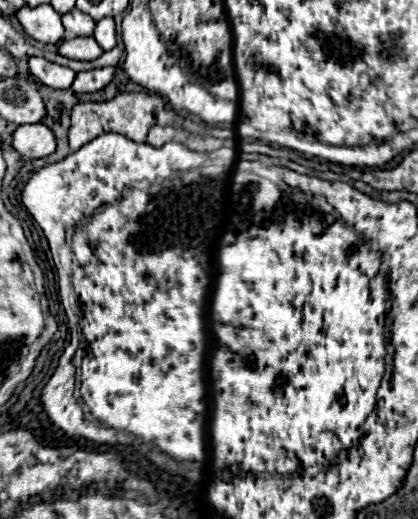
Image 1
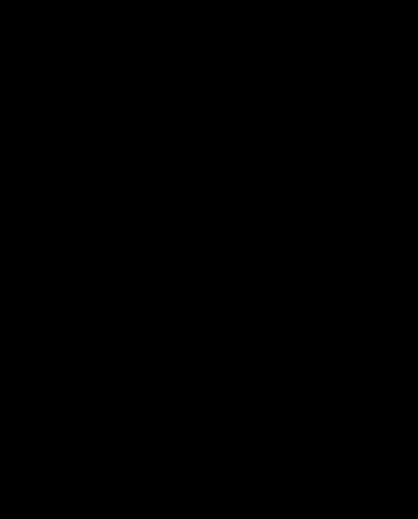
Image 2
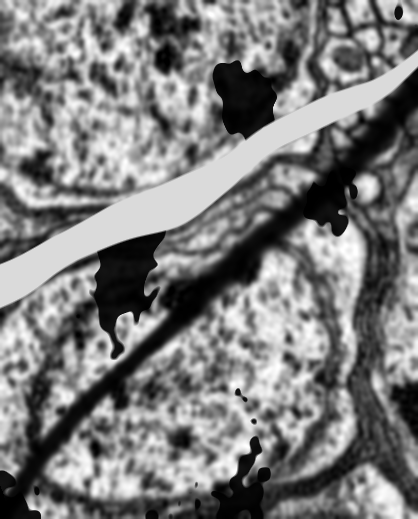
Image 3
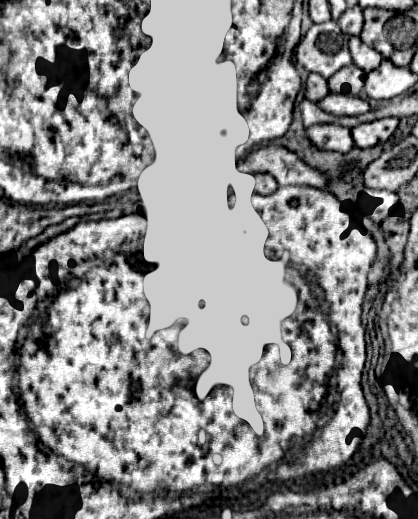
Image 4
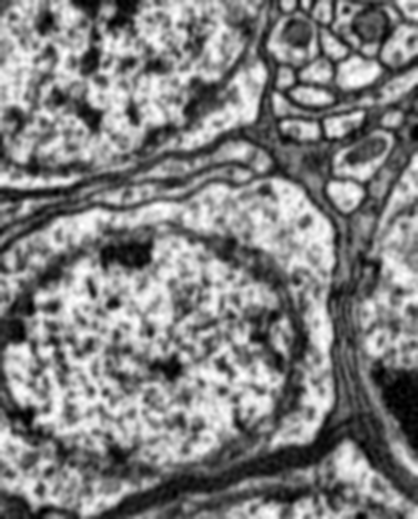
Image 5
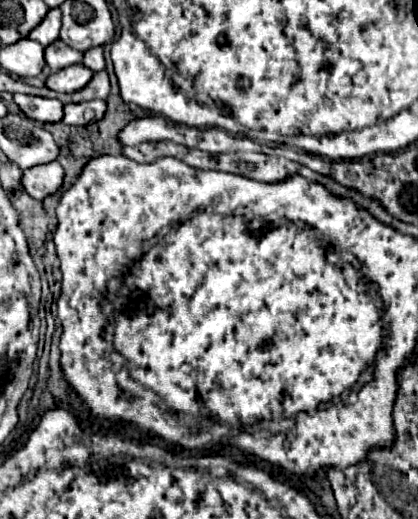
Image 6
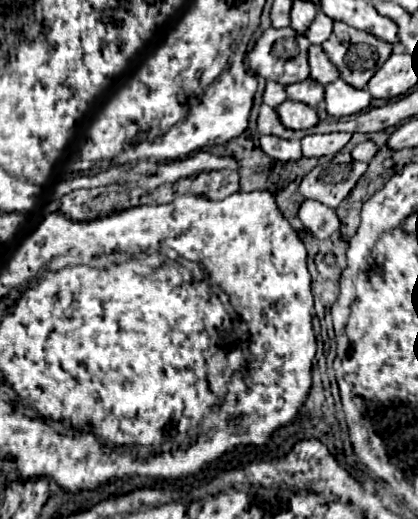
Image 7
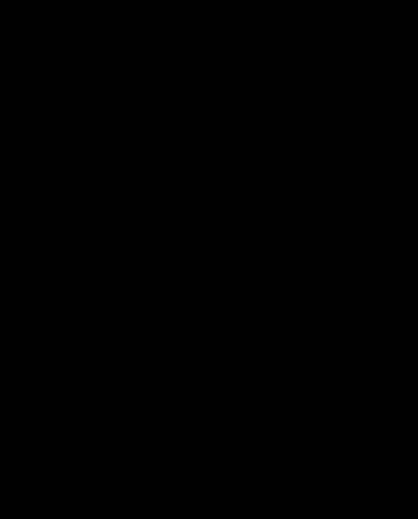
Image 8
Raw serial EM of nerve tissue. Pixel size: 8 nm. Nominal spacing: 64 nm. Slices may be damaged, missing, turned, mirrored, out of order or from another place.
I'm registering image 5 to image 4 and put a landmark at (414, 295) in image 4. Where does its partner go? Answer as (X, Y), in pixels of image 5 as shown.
(385, 283)

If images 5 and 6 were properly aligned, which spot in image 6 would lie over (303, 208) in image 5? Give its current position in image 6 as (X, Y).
(81, 186)

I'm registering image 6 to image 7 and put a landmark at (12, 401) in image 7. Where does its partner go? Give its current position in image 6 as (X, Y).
(350, 377)

